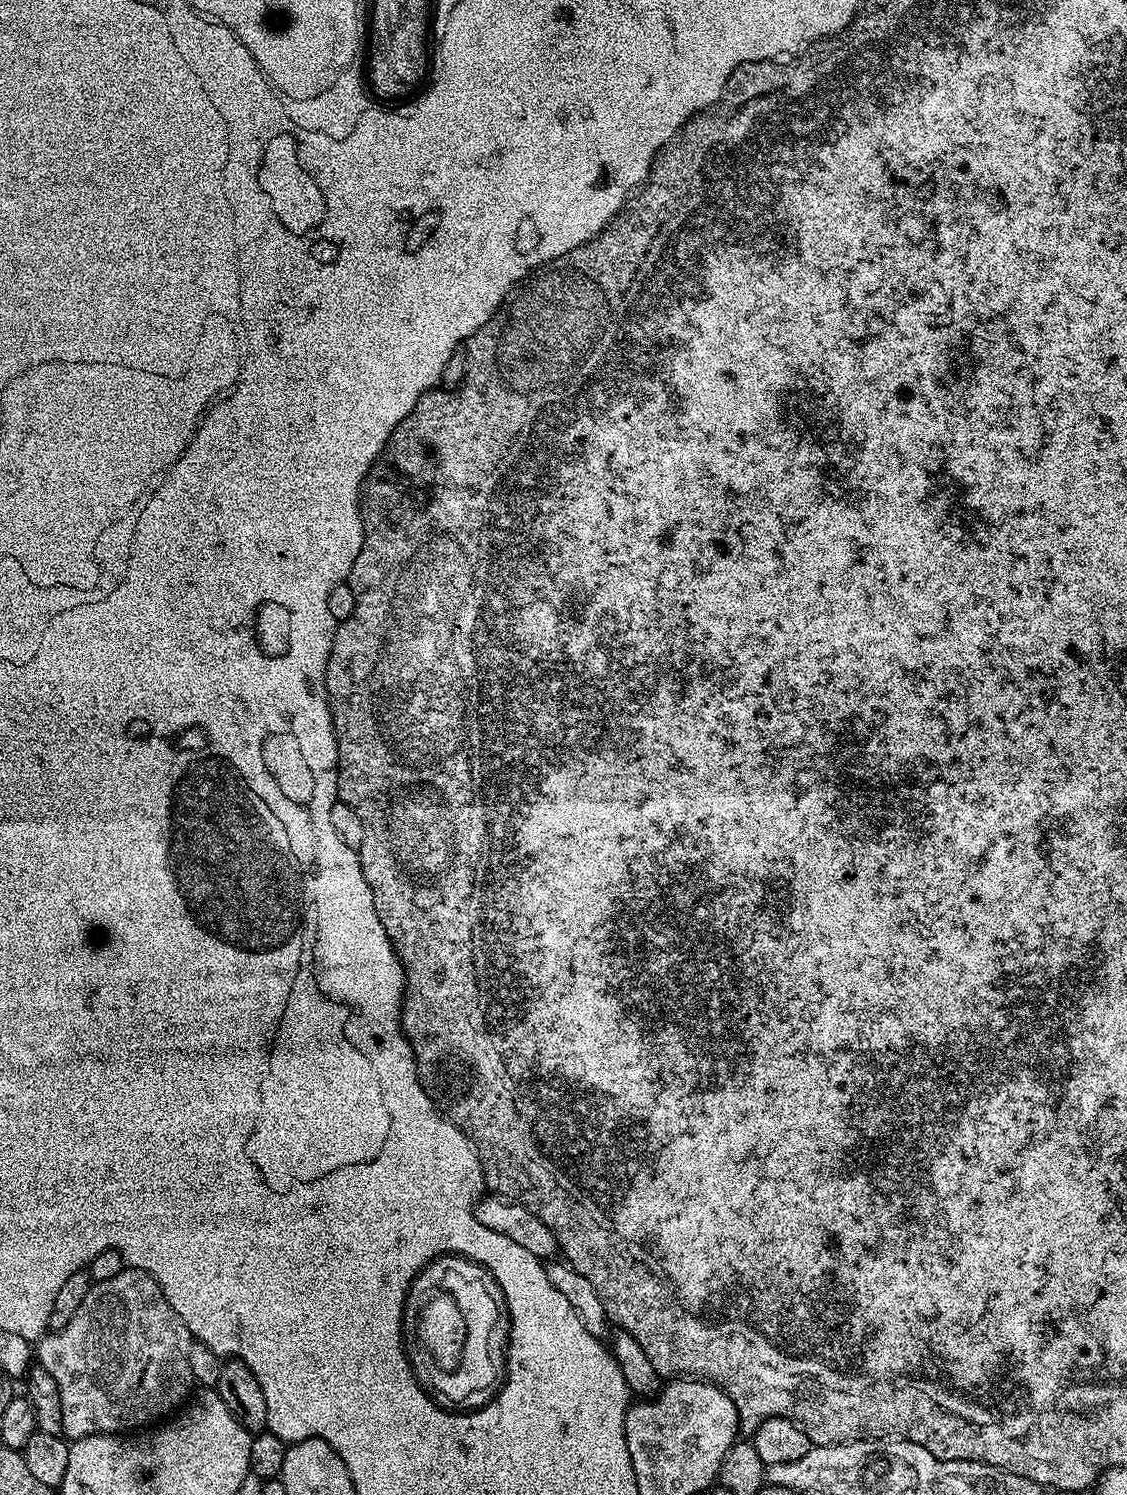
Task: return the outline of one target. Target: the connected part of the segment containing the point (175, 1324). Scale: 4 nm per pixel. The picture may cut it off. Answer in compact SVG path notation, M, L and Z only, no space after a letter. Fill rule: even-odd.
M125 1267L122 1274L114 1274L114 1278L106 1278L106 1282L93 1283L89 1287L86 1298L82 1298L82 1306L78 1306L78 1310L74 1310L70 1322L66 1322L66 1326L49 1331L41 1336L38 1341L38 1347L34 1352L39 1367L46 1369L50 1374L50 1378L54 1378L54 1382L58 1382L58 1394L62 1402L61 1433L69 1441L86 1438L87 1436L106 1434L107 1432L128 1434L133 1430L147 1429L149 1426L163 1421L169 1414L175 1413L189 1399L189 1397L187 1398L188 1391L194 1388L192 1371L190 1370L190 1350L193 1343L194 1338L190 1334L190 1330L186 1330L182 1318L178 1318L178 1314L174 1314L170 1302L164 1297L158 1282L154 1282L154 1278L150 1274L146 1274L137 1268Z

